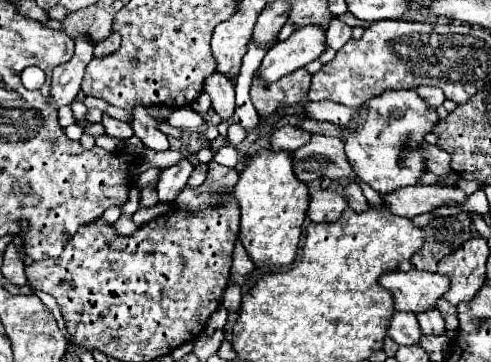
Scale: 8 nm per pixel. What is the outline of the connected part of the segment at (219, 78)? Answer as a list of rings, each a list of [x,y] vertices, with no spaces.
[[[213,72],[211,76],[207,76],[203,90],[211,96],[213,110],[221,118],[231,118],[233,106],[235,106],[235,88],[231,80],[221,72]]]

